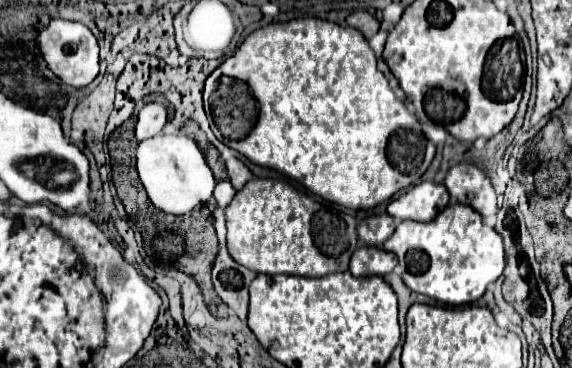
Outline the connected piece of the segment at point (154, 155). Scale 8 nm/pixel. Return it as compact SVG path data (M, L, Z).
M156 135L138 145L138 175L156 209L170 215L186 215L196 205L204 205L216 187L216 179L198 149L186 135Z

